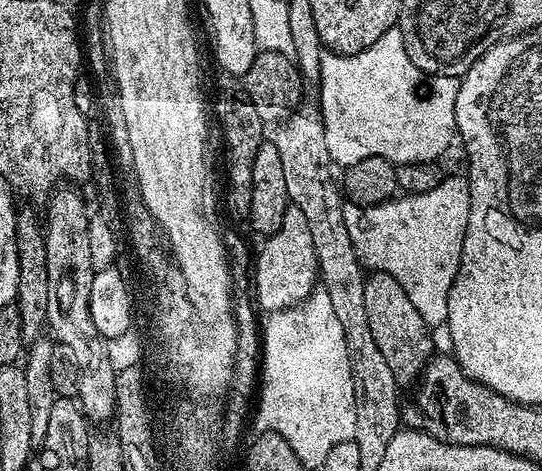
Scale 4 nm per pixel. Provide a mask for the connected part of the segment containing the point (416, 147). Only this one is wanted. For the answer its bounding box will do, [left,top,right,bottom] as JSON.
[319,27,459,170]

